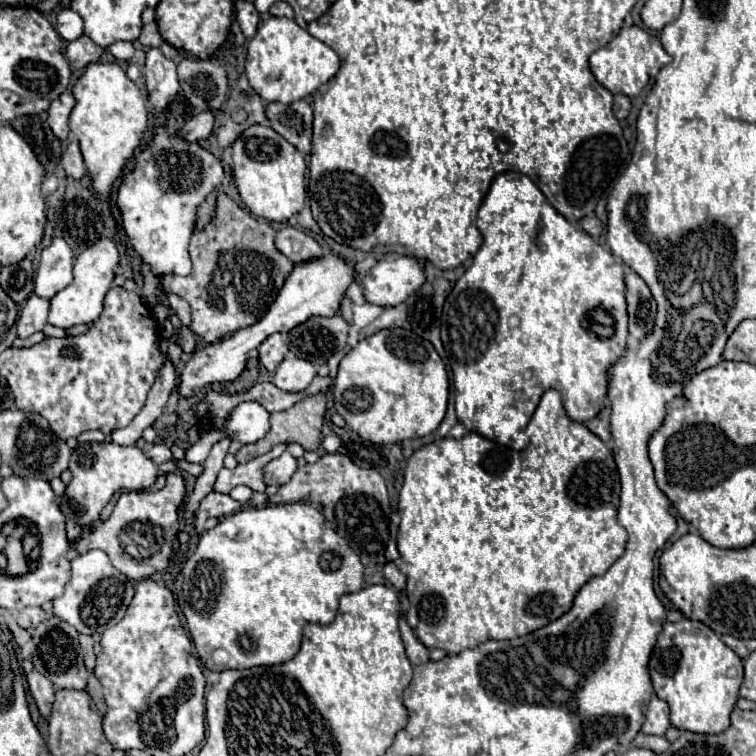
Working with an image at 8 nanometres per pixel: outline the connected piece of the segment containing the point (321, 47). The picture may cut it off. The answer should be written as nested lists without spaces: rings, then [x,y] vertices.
[[[267,18],[259,24],[257,34],[247,44],[245,76],[249,86],[265,102],[281,102],[285,106],[313,94],[321,84],[329,82],[339,70],[339,56],[321,40],[289,18]]]

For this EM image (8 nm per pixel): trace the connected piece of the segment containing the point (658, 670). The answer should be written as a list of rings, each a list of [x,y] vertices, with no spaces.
[[[683,618],[675,624],[665,624],[651,654],[649,672],[655,694],[669,704],[671,724],[675,728],[697,734],[719,734],[729,726],[729,714],[735,708],[735,702],[739,698],[739,686],[743,682],[743,660],[729,646],[725,646],[723,640],[709,626],[689,618]]]

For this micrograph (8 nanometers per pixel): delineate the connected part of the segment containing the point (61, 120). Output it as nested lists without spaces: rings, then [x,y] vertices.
[[[65,92],[57,100],[53,100],[51,108],[47,110],[49,112],[47,124],[59,140],[65,140],[69,134],[69,116],[71,116],[73,108],[75,108],[75,98],[73,98],[73,94]]]

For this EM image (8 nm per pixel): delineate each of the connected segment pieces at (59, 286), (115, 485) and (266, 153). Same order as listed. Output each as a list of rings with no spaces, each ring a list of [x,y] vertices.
[[[55,238],[49,248],[43,250],[41,262],[35,274],[35,294],[51,300],[57,292],[67,288],[73,280],[73,252],[63,238]]]
[[[113,442],[79,444],[71,454],[69,470],[73,474],[73,480],[63,494],[61,510],[69,520],[81,526],[97,522],[103,506],[117,490],[149,490],[157,480],[157,466],[143,454],[139,446],[119,446]]]
[[[251,126],[231,148],[233,152],[233,176],[235,186],[257,218],[269,222],[287,222],[293,214],[301,212],[305,206],[305,160],[303,156],[273,128]]]

